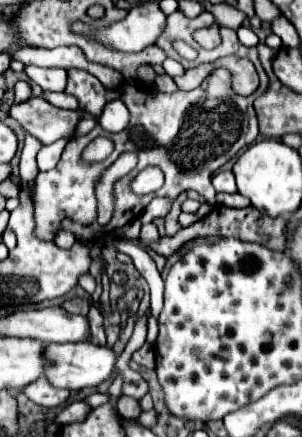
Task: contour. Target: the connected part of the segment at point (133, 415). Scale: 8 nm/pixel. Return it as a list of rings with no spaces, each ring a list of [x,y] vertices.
[[[121,395],[119,401],[117,401],[117,409],[119,409],[119,415],[123,419],[137,419],[139,413],[141,413],[141,407],[135,399],[127,397],[127,395]]]

